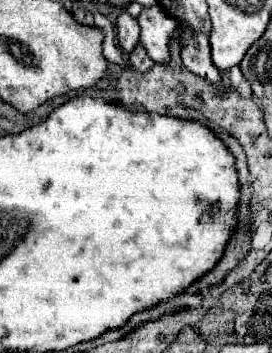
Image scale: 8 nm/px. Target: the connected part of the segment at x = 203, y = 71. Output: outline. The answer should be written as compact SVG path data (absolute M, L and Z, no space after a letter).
M182 34L184 38L182 42L182 62L184 66L198 74L200 78L208 80L208 82L216 82L220 84L220 72L212 66L212 58L210 58L210 44L208 44L208 34Z

